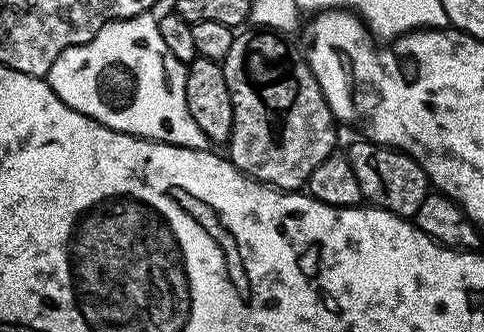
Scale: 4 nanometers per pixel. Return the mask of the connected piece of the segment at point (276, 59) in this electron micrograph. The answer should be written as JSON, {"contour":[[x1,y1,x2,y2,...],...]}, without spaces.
{"contour":[[244,27,236,33,234,43,230,43,230,55,222,62,226,87,230,87,230,103,234,107,234,127,232,137,226,143,226,156,248,177,281,191,303,190,314,167,337,148,338,122,322,95,312,66,305,54,296,50,292,40,289,34,277,33,275,29]]}

